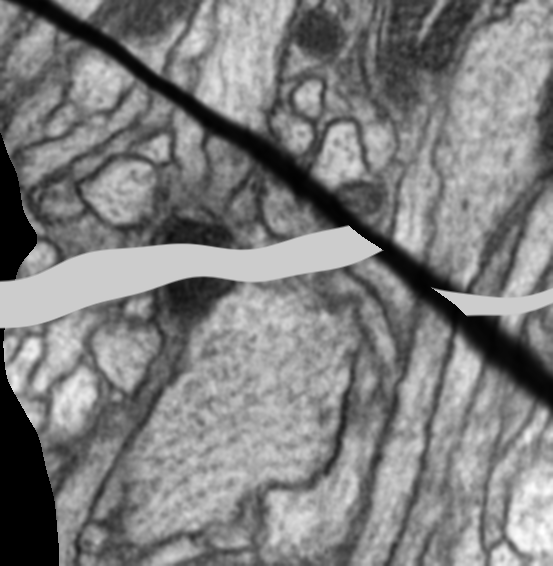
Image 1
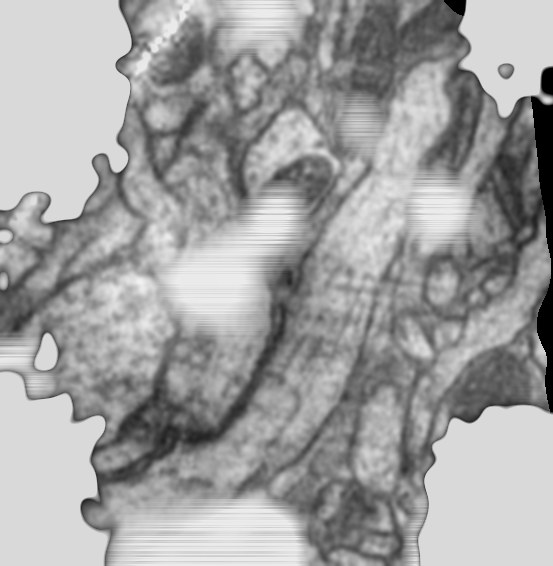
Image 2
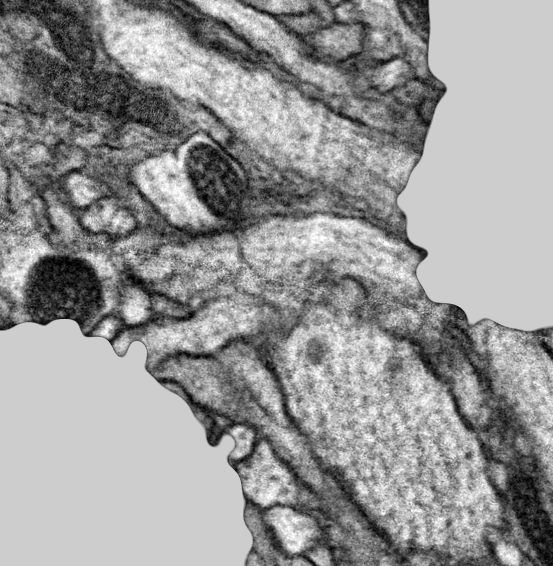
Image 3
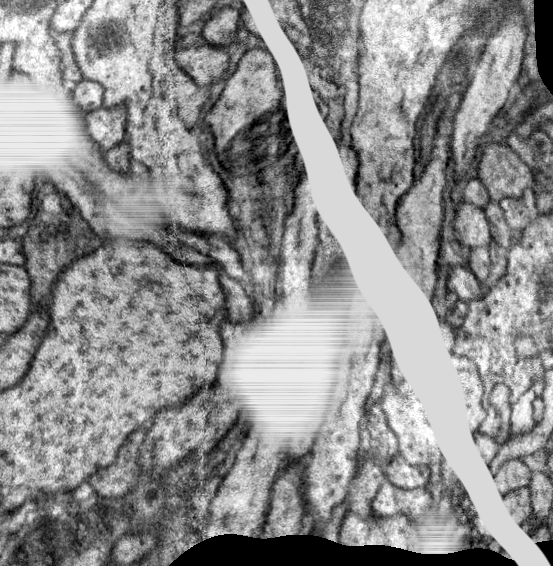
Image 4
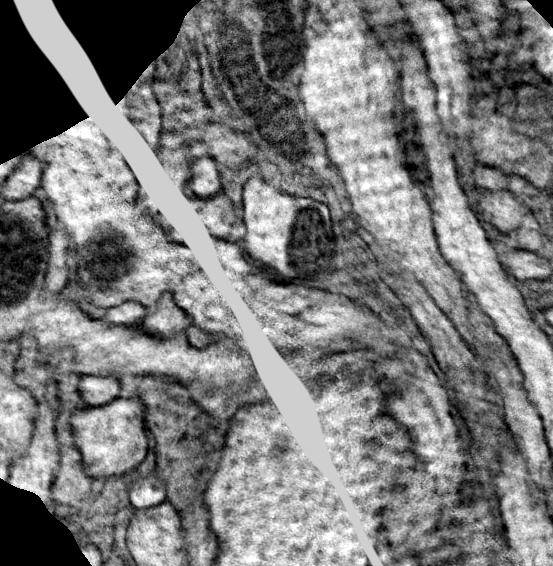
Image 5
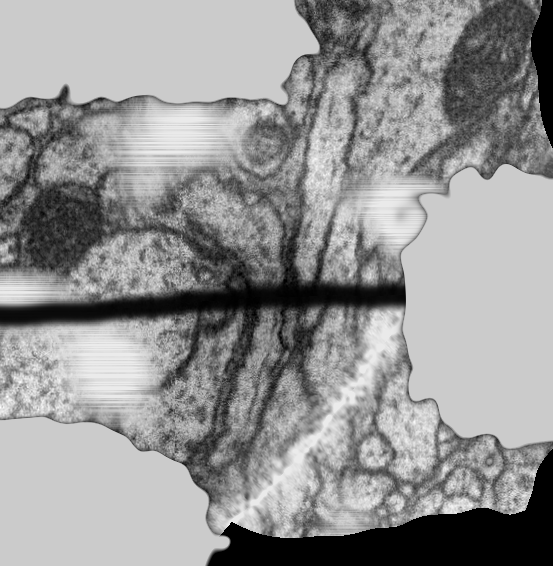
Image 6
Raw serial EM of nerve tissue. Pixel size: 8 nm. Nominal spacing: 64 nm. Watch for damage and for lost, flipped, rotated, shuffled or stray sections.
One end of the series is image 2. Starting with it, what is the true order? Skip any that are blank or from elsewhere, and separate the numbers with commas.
2, 3, 5, 4, 1, 6

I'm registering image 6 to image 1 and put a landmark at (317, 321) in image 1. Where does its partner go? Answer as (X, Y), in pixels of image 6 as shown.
(185, 284)

